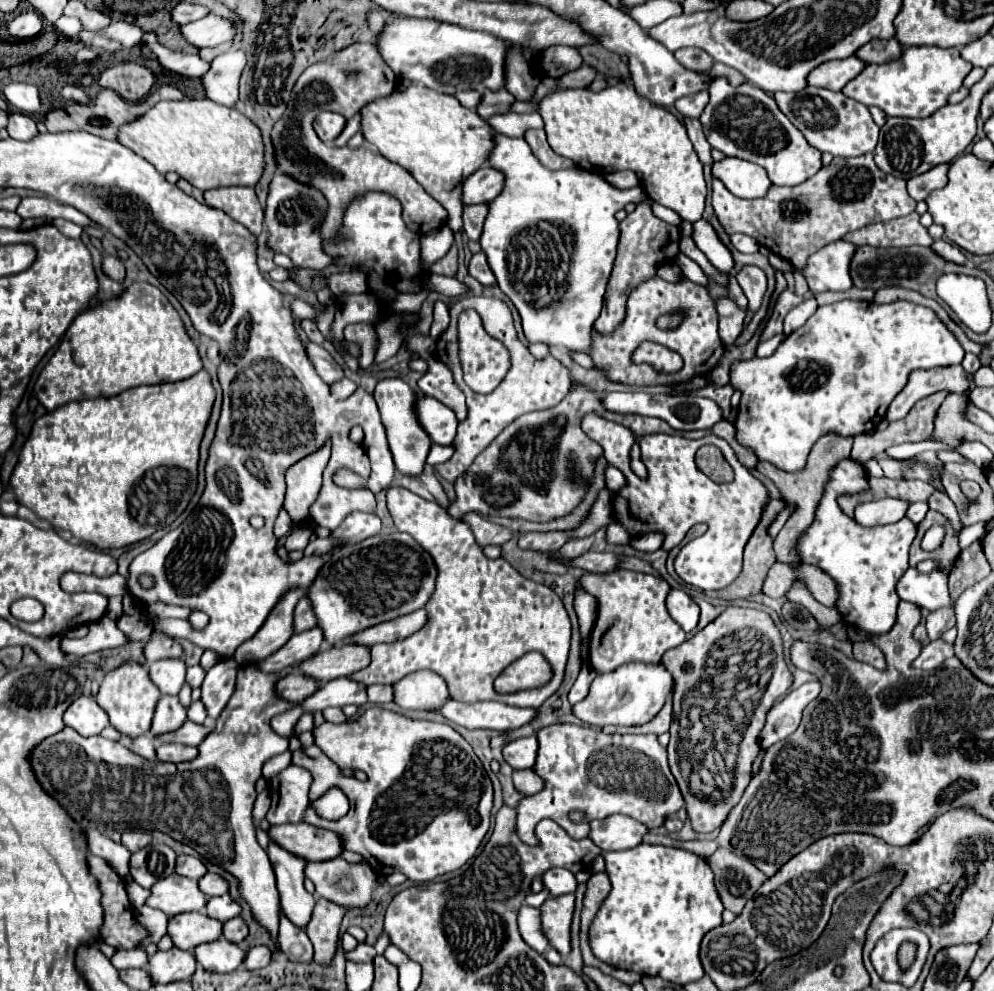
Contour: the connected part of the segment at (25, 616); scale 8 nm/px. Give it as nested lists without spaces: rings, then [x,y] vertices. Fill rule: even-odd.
[[[23,598],[15,601],[11,606],[11,614],[23,621],[37,621],[39,619],[33,619],[38,617],[38,614],[44,614],[44,607],[39,601],[34,601],[33,598]]]

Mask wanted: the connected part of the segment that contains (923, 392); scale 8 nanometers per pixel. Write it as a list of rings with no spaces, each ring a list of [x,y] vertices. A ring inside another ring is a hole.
[[[961,365],[955,367],[937,367],[931,371],[915,371],[911,375],[907,387],[891,401],[887,409],[887,421],[897,421],[903,419],[909,409],[923,397],[937,393],[937,391],[949,391],[949,393],[963,393],[967,395],[973,391],[975,383],[969,373]]]

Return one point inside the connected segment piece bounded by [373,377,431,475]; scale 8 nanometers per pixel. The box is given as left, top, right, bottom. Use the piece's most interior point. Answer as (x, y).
(409, 444)

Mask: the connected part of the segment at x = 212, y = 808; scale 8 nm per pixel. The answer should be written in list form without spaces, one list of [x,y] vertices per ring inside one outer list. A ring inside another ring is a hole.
[[[241,665],[241,667],[239,667],[239,673],[237,673],[237,689],[235,689],[235,695],[231,697],[231,703],[227,703],[227,707],[221,711],[215,729],[203,739],[203,743],[199,743],[199,747],[197,747],[197,749],[199,749],[199,755],[197,755],[193,761],[185,761],[185,763],[147,761],[147,759],[135,755],[133,751],[129,751],[127,747],[123,747],[123,745],[119,745],[119,743],[115,743],[115,741],[107,741],[107,739],[103,739],[101,735],[97,735],[97,737],[81,737],[81,735],[79,735],[75,729],[71,729],[71,727],[65,727],[63,731],[55,733],[53,737],[47,737],[47,739],[41,741],[41,743],[31,751],[31,755],[29,755],[29,763],[31,763],[31,769],[33,769],[33,773],[35,773],[37,781],[39,781],[39,785],[41,785],[55,801],[59,801],[59,803],[63,805],[63,809],[67,811],[67,815],[69,815],[73,821],[81,823],[83,827],[89,825],[89,827],[111,827],[111,829],[117,829],[117,827],[121,825],[121,831],[125,831],[125,829],[161,831],[161,833],[173,835],[173,839],[177,839],[177,841],[181,841],[181,843],[193,847],[201,857],[207,857],[207,861],[211,861],[213,865],[219,865],[221,869],[225,869],[227,873],[231,873],[231,875],[239,881],[239,893],[241,893],[241,897],[247,901],[247,905],[251,907],[253,919],[271,935],[271,941],[273,941],[277,947],[279,947],[279,941],[277,941],[277,935],[279,935],[279,893],[277,893],[277,887],[275,887],[275,873],[273,873],[273,867],[271,867],[271,863],[269,863],[269,859],[267,859],[267,853],[263,851],[263,847],[261,847],[261,845],[257,843],[257,839],[255,839],[255,825],[253,825],[253,819],[251,819],[251,809],[253,809],[253,801],[255,801],[255,797],[257,797],[257,793],[255,793],[255,781],[261,777],[261,767],[263,767],[263,763],[265,763],[267,759],[271,759],[271,757],[275,757],[275,755],[287,751],[287,745],[289,745],[287,739],[279,737],[279,735],[269,727],[269,719],[271,719],[271,717],[275,717],[277,713],[281,713],[281,711],[285,711],[285,709],[291,707],[291,703],[287,703],[287,701],[283,701],[283,699],[277,699],[277,695],[273,693],[275,681],[277,681],[279,677],[283,677],[283,675],[285,675],[285,673],[267,675],[267,673],[259,673],[257,669],[253,669],[253,665]],[[63,769],[75,769],[75,773],[71,773],[71,775],[65,777],[65,775],[61,773]]]

